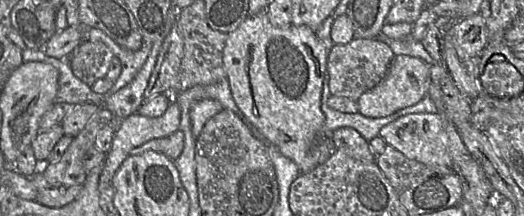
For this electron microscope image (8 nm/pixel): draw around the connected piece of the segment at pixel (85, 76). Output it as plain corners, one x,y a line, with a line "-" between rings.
83,40
68,57
68,62
73,74
83,83
91,86
98,79
105,78
114,58
113,52
103,43

